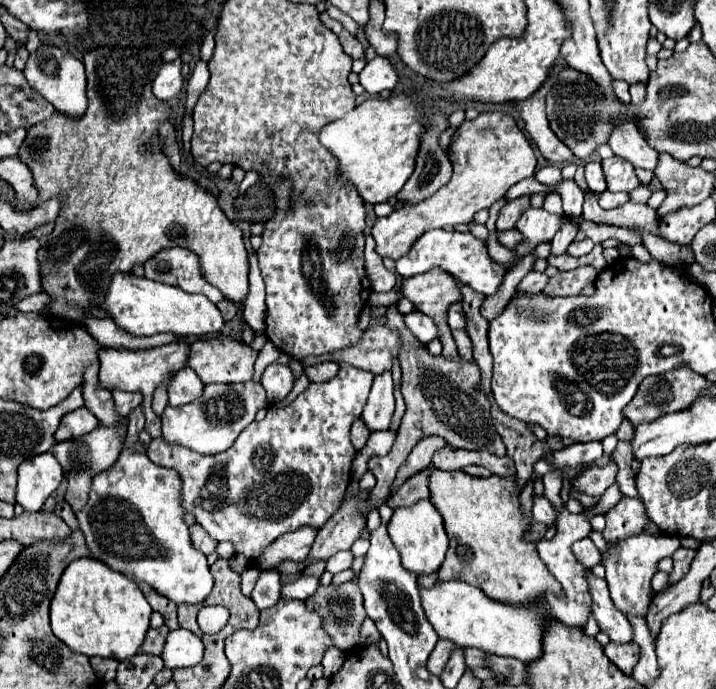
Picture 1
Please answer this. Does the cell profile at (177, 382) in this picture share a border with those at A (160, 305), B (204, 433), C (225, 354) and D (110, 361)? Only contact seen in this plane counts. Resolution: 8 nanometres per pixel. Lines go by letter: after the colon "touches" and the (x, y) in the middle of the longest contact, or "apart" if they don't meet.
A: apart
B: touches (188, 402)
C: touches (196, 374)
D: touches (177, 372)

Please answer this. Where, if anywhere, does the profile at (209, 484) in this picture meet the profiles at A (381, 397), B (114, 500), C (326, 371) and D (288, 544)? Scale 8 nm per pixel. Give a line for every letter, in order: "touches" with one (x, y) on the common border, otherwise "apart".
A: touches (367, 396)
B: touches (176, 472)
C: touches (330, 379)
D: touches (283, 534)

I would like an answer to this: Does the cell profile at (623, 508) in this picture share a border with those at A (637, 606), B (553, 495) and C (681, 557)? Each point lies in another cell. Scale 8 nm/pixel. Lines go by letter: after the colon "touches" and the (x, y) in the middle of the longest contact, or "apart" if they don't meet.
A: touches (621, 538)
B: apart
C: apart

